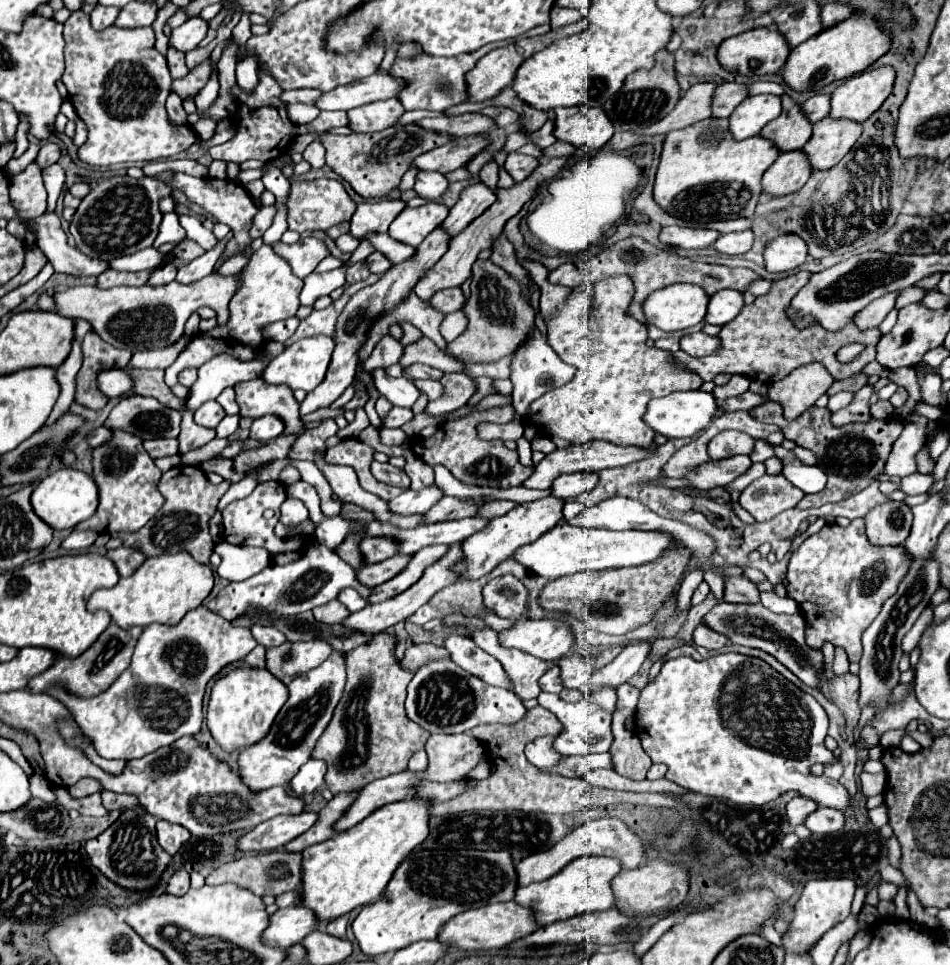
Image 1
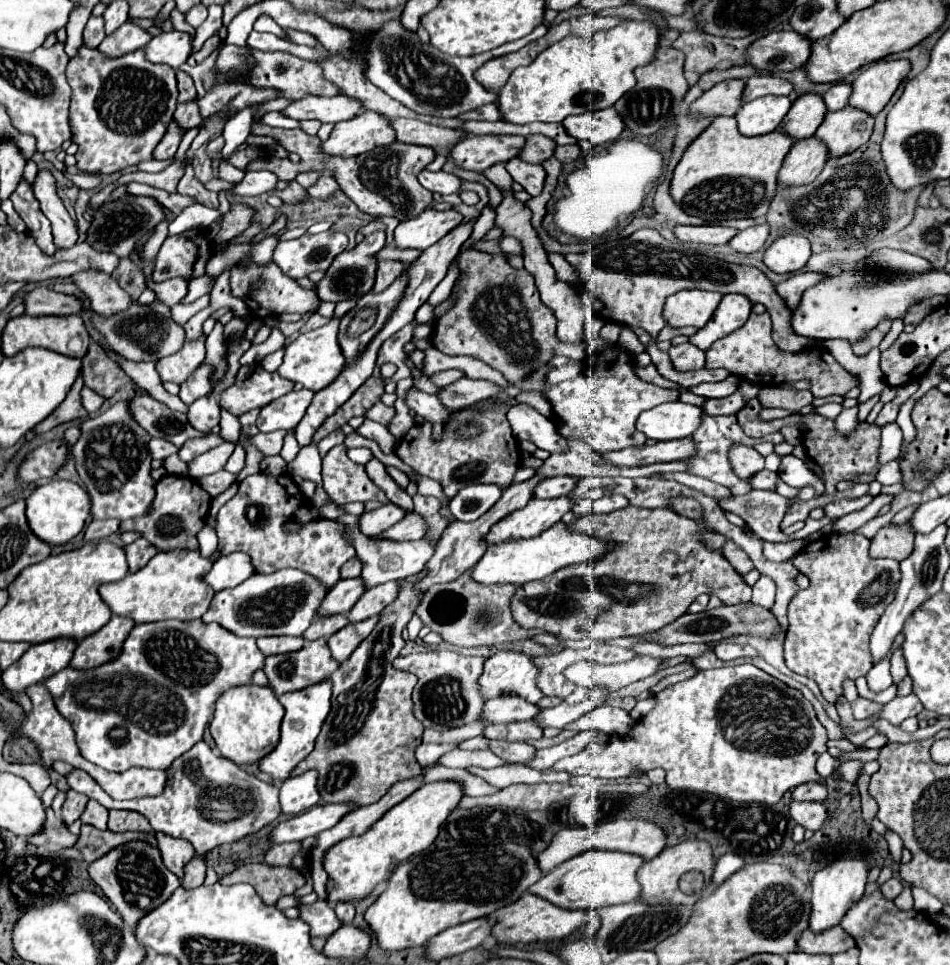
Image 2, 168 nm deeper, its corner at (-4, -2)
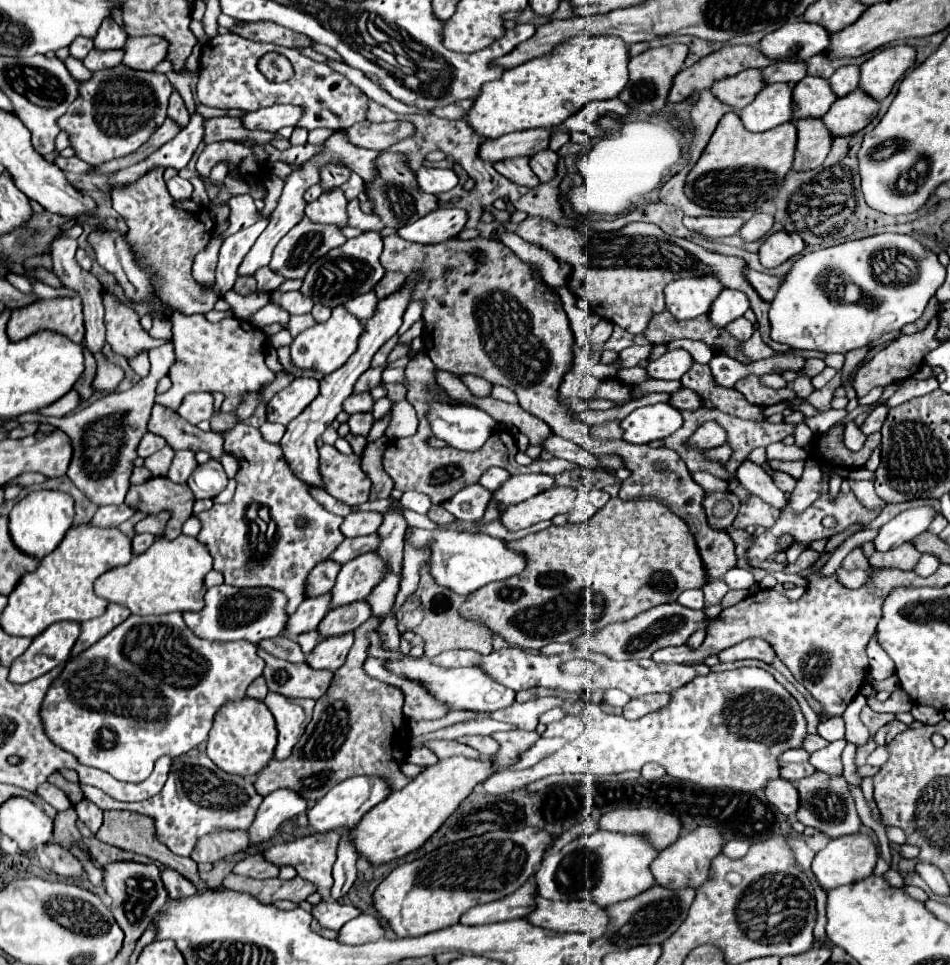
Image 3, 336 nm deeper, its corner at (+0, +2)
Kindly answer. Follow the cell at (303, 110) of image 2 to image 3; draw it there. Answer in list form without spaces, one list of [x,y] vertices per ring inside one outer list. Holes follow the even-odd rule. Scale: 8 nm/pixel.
[[[273,105],[265,109],[257,109],[253,113],[245,113],[241,117],[241,123],[245,129],[259,129],[259,131],[269,131],[277,133],[281,127],[295,125],[297,117],[301,117],[301,109],[293,105]]]

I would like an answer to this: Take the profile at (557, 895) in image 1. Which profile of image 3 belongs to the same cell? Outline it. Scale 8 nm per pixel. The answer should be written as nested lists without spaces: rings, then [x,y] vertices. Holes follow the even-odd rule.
[[[597,831],[593,835],[581,835],[557,853],[549,853],[535,873],[539,895],[553,901],[585,899],[601,907],[631,899],[655,885],[653,873],[649,869],[651,861],[659,851],[641,835]]]

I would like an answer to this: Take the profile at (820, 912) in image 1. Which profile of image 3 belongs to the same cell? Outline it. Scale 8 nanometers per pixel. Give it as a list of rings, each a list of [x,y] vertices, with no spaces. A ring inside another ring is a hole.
[[[855,833],[855,835],[843,835],[837,839],[831,839],[827,843],[827,847],[815,855],[811,869],[813,869],[819,885],[827,891],[831,887],[855,883],[855,881],[869,877],[875,869],[875,863],[877,863],[877,847],[875,847],[873,839],[869,835]]]

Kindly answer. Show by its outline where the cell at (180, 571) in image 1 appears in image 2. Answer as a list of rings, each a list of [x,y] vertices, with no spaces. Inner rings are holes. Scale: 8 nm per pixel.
[[[159,551],[143,569],[139,569],[137,573],[129,573],[127,577],[123,577],[117,583],[105,583],[99,587],[99,595],[101,599],[109,605],[109,609],[115,615],[121,617],[129,617],[133,619],[137,625],[139,623],[151,623],[151,621],[163,621],[163,619],[181,619],[181,621],[189,621],[189,619],[199,619],[207,609],[209,609],[209,585],[205,583],[205,575],[209,573],[213,561],[203,559],[199,555],[199,551]]]

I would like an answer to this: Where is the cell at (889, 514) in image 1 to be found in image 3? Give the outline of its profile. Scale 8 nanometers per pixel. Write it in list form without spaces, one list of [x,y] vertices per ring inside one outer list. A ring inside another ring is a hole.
[[[905,543],[897,549],[891,549],[889,553],[873,553],[873,557],[869,559],[869,565],[875,569],[901,569],[901,571],[913,571],[913,567],[917,565],[921,553],[917,553],[917,549],[913,549],[911,543]]]

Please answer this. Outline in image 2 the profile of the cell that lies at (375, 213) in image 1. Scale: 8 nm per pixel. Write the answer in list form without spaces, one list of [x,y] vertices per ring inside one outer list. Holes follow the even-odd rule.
[[[375,231],[371,235],[367,235],[355,249],[351,251],[343,251],[327,269],[325,277],[319,281],[317,285],[317,295],[321,301],[343,301],[343,299],[359,299],[361,295],[365,295],[367,291],[373,289],[375,283],[375,259],[373,255],[385,247],[385,231]]]

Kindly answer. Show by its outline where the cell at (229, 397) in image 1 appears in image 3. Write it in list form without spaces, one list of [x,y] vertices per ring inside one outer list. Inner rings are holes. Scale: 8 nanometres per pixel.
[[[235,425],[223,433],[225,451],[237,459],[237,491],[231,503],[213,505],[209,511],[197,513],[201,531],[197,541],[209,547],[213,569],[221,571],[227,585],[233,587],[269,587],[285,593],[285,613],[293,613],[303,601],[305,577],[313,565],[325,561],[329,553],[345,539],[341,537],[341,517],[317,503],[309,491],[297,481],[285,463],[281,445],[267,443],[259,429],[251,425]],[[305,517],[309,525],[297,529],[295,519]]]

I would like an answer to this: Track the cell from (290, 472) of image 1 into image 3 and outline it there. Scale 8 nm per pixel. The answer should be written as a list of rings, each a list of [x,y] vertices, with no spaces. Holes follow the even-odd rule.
[[[263,423],[261,427],[259,427],[259,431],[261,431],[261,435],[263,435],[263,439],[265,441],[271,441],[271,443],[279,443],[281,441],[281,437],[283,437],[283,433],[285,433],[285,427],[281,427],[279,423]]]

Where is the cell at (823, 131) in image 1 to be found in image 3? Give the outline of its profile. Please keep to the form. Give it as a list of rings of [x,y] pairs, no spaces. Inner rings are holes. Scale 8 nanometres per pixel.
[[[855,89],[831,105],[831,109],[823,115],[823,123],[829,127],[833,137],[853,135],[867,127],[877,111],[879,103],[865,91]]]

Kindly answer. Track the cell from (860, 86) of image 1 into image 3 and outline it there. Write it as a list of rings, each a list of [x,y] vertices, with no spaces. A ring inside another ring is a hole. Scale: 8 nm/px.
[[[891,45],[861,65],[859,89],[869,93],[875,101],[883,101],[913,63],[915,49],[911,45]]]

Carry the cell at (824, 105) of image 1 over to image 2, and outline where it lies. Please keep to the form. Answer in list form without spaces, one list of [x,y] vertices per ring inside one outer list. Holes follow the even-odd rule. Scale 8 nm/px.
[[[835,83],[825,95],[823,101],[827,105],[827,111],[839,111],[847,107],[847,99],[851,93],[851,85],[849,83]]]

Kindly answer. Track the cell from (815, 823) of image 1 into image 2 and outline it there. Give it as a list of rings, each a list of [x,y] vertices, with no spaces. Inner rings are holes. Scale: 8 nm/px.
[[[791,803],[791,817],[805,829],[819,831],[829,821],[829,811],[823,803]]]

